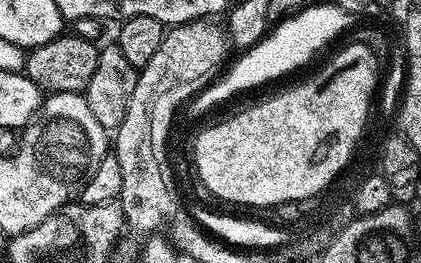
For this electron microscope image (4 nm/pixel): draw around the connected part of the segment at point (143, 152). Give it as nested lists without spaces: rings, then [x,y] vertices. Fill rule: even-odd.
[[[199,20],[184,22],[181,26],[167,29],[164,40],[161,41],[159,51],[152,55],[146,66],[138,72],[136,92],[132,92],[132,100],[128,104],[128,112],[124,124],[113,135],[113,153],[120,160],[120,174],[122,176],[122,191],[118,193],[117,201],[120,203],[122,213],[127,223],[134,222],[138,230],[154,232],[162,222],[162,217],[169,210],[178,206],[178,198],[174,195],[174,182],[170,179],[170,166],[166,163],[166,141],[170,138],[170,125],[174,122],[174,113],[178,105],[189,103],[201,90],[205,90],[215,81],[219,73],[218,62],[226,58],[228,51],[228,35],[221,25],[214,20]]]

